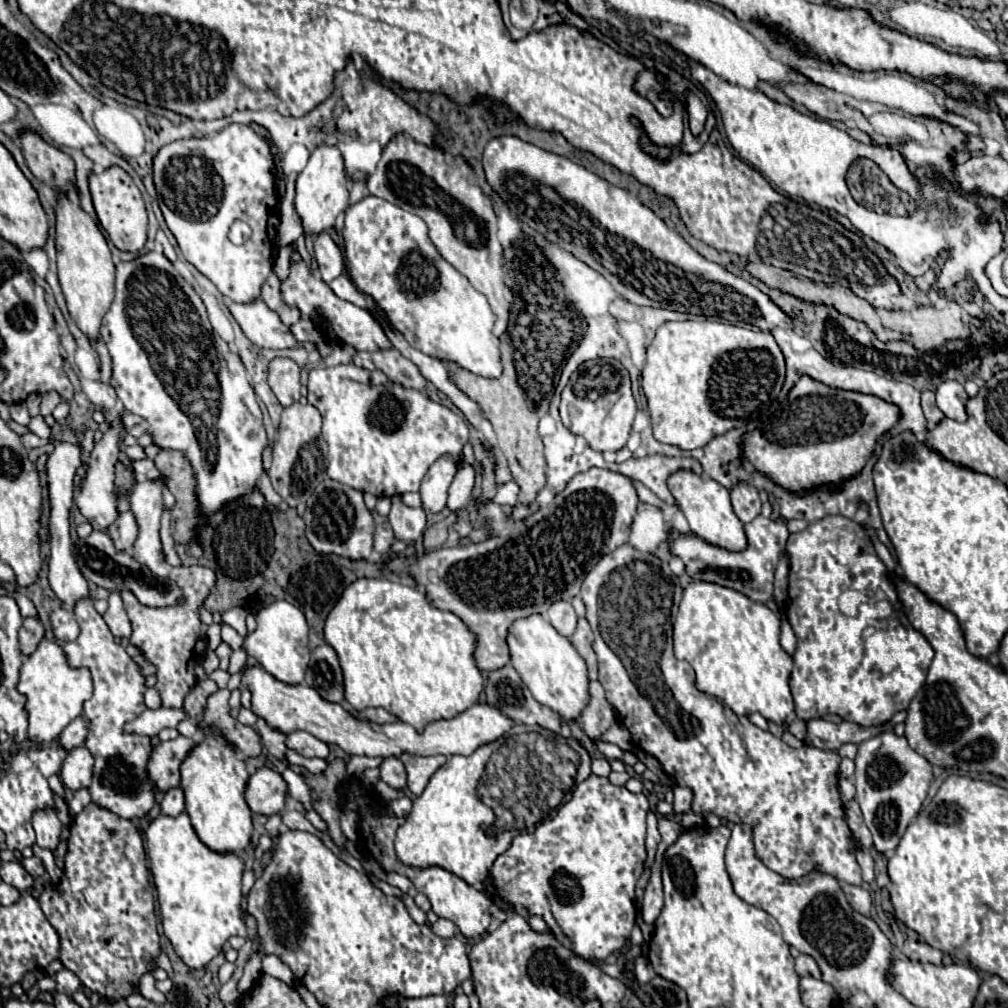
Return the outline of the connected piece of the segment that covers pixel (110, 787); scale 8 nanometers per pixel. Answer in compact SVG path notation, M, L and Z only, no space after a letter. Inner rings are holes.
M93 599L79 601L74 607L75 617L80 625L79 637L73 643L65 643L67 663L75 669L89 669L93 677L93 697L83 705L83 717L89 721L89 733L85 747L93 753L93 783L89 787L93 803L117 813L123 819L145 817L155 805L155 783L149 777L147 761L153 745L151 737L127 733L123 727L137 719L147 707L143 703L145 677L139 665L127 655L127 651L115 643L103 617L93 609Z

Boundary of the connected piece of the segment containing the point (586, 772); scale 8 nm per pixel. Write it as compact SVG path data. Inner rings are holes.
M569 738L566 740L566 742L568 745L570 745L572 747L573 750L575 750L579 754L579 756L581 758L581 763L577 770L577 775L576 775L576 779L575 779L576 783L580 783L580 782L584 781L585 779L587 779L587 777L589 777L589 775L591 775L592 760L591 760L588 752L585 750L584 747L579 745L580 743L577 740L575 740L574 738Z

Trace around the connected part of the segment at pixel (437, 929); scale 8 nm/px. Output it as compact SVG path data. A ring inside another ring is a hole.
M439 919L437 923L431 925L431 931L439 937L453 937L455 935L455 923L451 923L449 919Z

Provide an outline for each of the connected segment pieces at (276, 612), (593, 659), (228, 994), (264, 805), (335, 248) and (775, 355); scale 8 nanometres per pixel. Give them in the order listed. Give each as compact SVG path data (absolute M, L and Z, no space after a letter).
M275 601L263 607L255 619L257 619L257 629L255 633L247 635L243 643L247 653L255 657L259 665L275 679L287 685L301 685L305 681L305 671L311 659L309 647L307 647L309 645L309 637L307 637L309 625L305 621L305 615L287 601Z
M579 619L577 631L573 633L571 643L577 649L577 653L585 659L585 663L589 667L589 679L597 681L597 655L593 651L593 631L591 631L587 619Z
M237 959L237 969L235 969L235 973L233 973L233 977L221 987L221 991L219 991L219 995L221 995L221 999L223 1001L227 1001L227 1003L231 1003L231 1001L235 1001L237 997L239 997L239 993L237 993L237 983L239 983L239 979L241 979L241 975L243 975L243 965L245 965L245 961L247 959Z
M267 767L257 769L255 775L251 775L245 791L245 799L251 811L261 815L277 815L285 809L287 799L287 783L285 779Z
M321 235L321 239L315 239L315 259L319 263L319 273L325 283L331 283L345 269L343 253L331 235Z
M694 316L693 321L669 321L657 329L641 373L655 439L683 451L699 449L713 435L761 417L779 397L785 379L783 353L769 331L751 331L720 317Z

